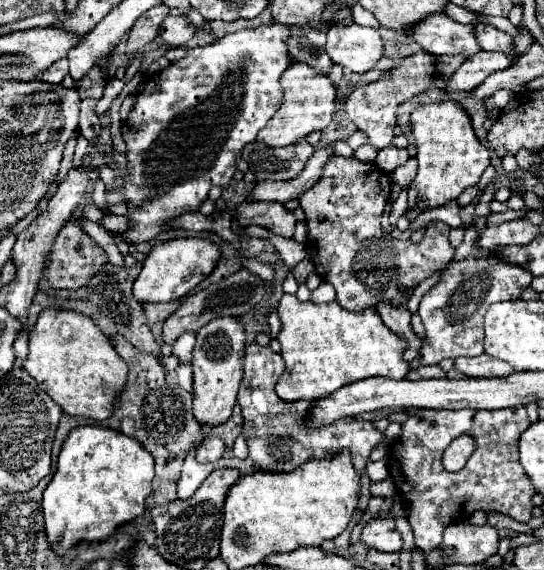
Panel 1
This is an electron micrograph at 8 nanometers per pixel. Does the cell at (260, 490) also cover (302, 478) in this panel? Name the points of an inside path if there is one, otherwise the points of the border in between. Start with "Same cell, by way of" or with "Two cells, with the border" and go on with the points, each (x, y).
Same cell, by way of (281, 490)

